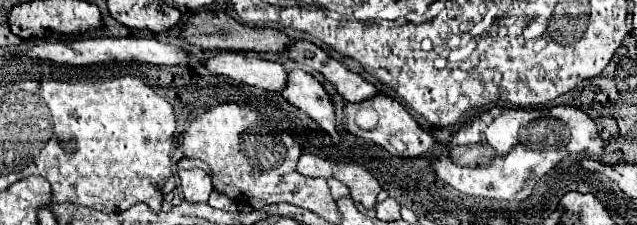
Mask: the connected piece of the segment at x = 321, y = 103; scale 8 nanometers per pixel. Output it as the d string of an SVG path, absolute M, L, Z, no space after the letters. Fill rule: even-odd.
M301 68L287 70L287 86L281 90L281 96L291 106L303 110L311 120L315 120L333 142L341 142L341 134L335 130L333 102L329 100L325 88L311 74Z

